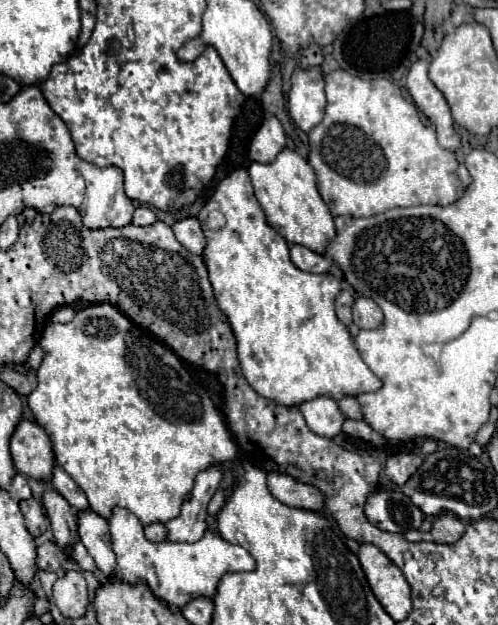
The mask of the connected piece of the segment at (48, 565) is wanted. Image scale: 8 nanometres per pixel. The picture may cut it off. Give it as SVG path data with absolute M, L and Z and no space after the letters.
M45 540L41 546L37 546L37 568L61 574L63 572L61 566L65 560L67 560L65 552L61 548L57 548L55 542Z

